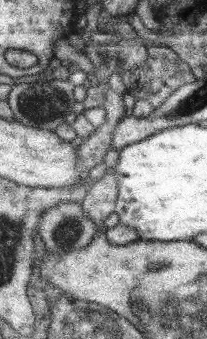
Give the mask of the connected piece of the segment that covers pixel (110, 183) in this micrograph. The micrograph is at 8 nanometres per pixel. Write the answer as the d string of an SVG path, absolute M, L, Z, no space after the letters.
M114 167L113 173L95 183L83 202L85 213L96 221L99 232L107 232L109 229L106 222L116 212L120 196L119 186L119 176Z

